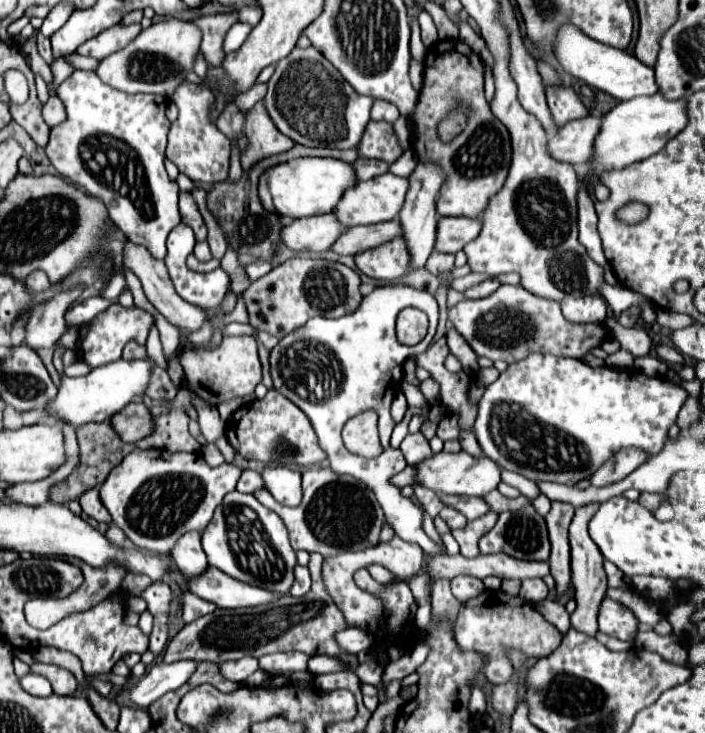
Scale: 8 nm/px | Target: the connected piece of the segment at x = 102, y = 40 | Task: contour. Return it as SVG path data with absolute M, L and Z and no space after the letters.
M115 25L111 29L105 29L97 37L85 41L77 49L77 53L89 55L95 59L105 59L105 55L111 55L113 51L121 51L123 47L127 47L139 33L141 33L141 25L129 25L129 27Z

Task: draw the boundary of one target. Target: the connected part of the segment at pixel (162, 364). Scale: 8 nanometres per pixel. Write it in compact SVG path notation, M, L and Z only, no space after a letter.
M154 325L149 332L146 341L147 355L154 359L154 362L160 368L167 370L168 363L164 358L162 344L157 327Z

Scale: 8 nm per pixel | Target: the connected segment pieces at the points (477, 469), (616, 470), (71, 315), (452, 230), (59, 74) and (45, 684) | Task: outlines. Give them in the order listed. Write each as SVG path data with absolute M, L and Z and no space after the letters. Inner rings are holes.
M465 451L459 453L437 453L431 459L425 459L423 463L417 465L417 479L425 487L437 491L437 493L447 493L447 495L469 495L469 497L485 497L489 491L497 489L501 483L501 467L493 463L489 457L473 457Z
M623 449L591 477L591 485L603 487L603 485L617 483L617 481L625 479L625 475L635 471L645 461L647 461L647 457L639 449Z
M91 297L79 305L73 305L65 319L67 319L67 325L83 325L83 323L89 323L97 313L105 311L109 305L113 305L111 299L105 299L105 297Z
M441 217L437 225L435 249L443 253L457 253L479 233L481 217Z
M59 59L59 61L53 61L51 63L51 71L53 71L53 75L55 75L55 87L59 87L59 83L61 81L65 81L73 71L75 71L75 67L69 63L69 61L65 61L65 59Z
M29 671L29 673L23 675L23 677L19 677L19 683L21 683L21 687L23 687L27 693L37 695L37 697L45 697L45 695L51 693L49 681L47 681L43 675L37 675L37 673L33 673L33 671Z

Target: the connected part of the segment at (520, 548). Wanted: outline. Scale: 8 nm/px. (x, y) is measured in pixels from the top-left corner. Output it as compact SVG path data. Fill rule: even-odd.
M527 505L513 513L501 513L495 527L483 535L481 539L481 553L505 553L515 559L523 561L547 561L549 559L549 537L547 537L547 525L541 515L535 513L533 505Z

